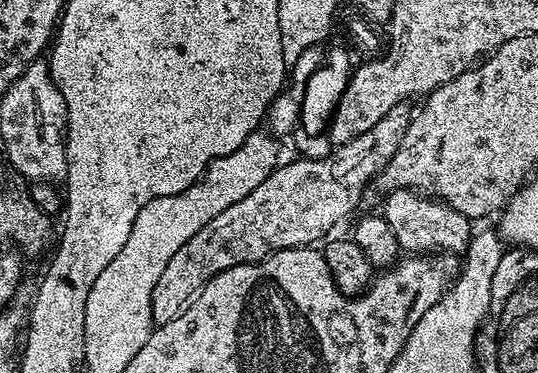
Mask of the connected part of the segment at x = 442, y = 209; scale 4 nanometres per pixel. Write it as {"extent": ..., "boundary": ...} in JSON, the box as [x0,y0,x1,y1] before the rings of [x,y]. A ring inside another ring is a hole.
{"extent":[380,189,472,255],"boundary":[[[391,189],[385,194],[386,202],[380,209],[388,227],[396,231],[399,250],[410,255],[434,255],[437,249],[447,249],[450,253],[465,254],[472,236],[471,218],[460,215],[450,205],[444,204],[425,193],[413,189]]]}

